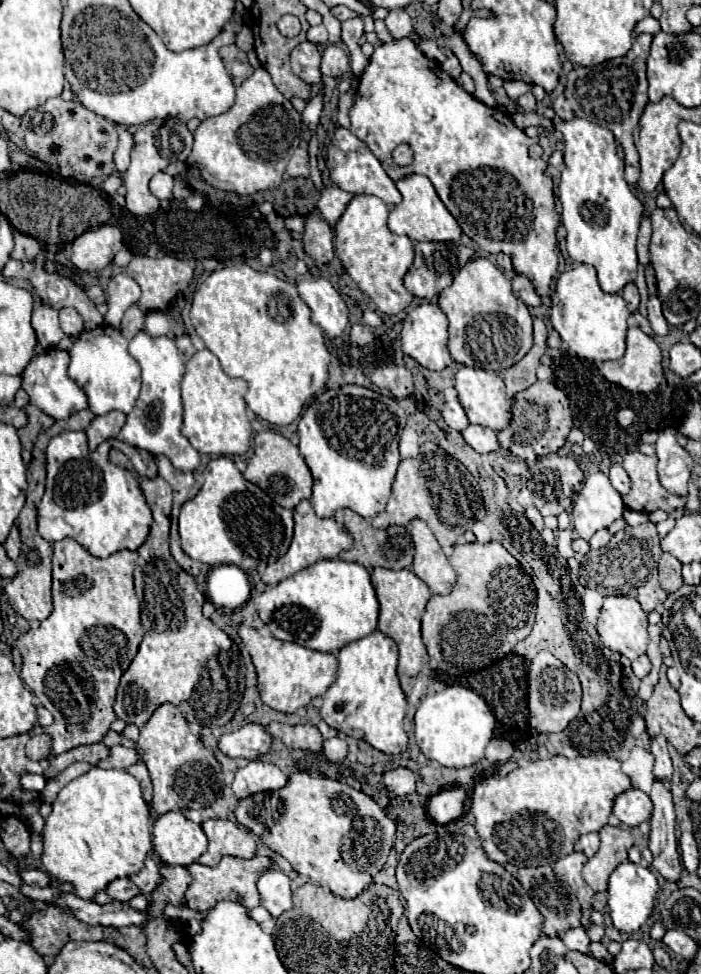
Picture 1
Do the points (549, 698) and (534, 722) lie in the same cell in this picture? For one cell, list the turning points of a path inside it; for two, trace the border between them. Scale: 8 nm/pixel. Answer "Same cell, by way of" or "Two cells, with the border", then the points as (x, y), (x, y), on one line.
Same cell, by way of (542, 716)

